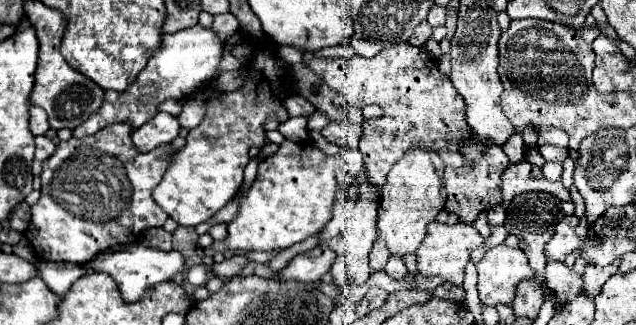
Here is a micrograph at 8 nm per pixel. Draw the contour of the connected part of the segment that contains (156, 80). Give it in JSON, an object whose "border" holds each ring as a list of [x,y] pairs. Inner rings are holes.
{"border":[[[194,26],[190,30],[180,30],[178,34],[164,34],[160,48],[150,56],[146,68],[138,74],[136,82],[130,84],[124,92],[106,90],[104,102],[84,124],[72,130],[74,138],[84,138],[96,134],[104,126],[114,122],[128,122],[134,130],[152,120],[158,114],[158,104],[164,100],[182,100],[198,92],[206,82],[218,76],[218,64],[222,60],[224,46],[212,30]]]}

